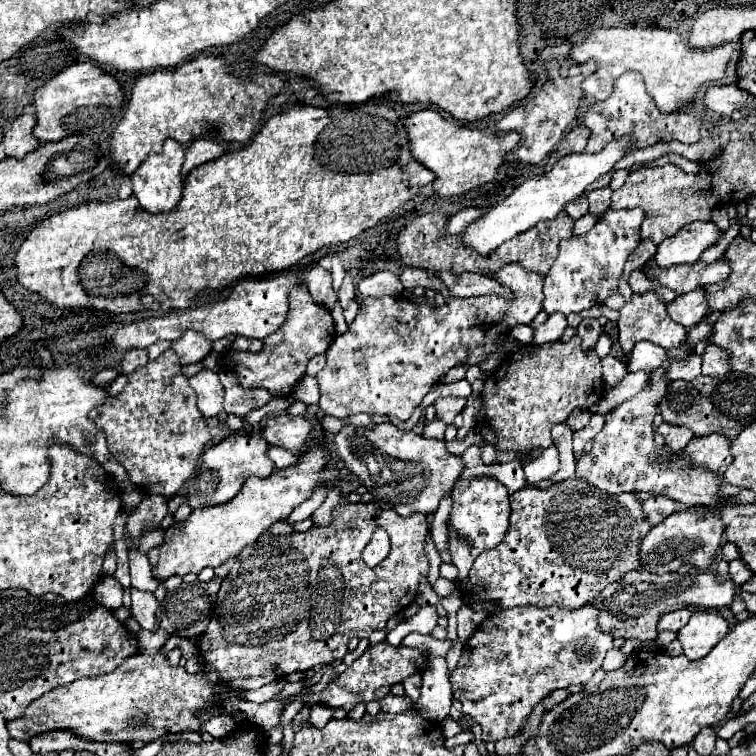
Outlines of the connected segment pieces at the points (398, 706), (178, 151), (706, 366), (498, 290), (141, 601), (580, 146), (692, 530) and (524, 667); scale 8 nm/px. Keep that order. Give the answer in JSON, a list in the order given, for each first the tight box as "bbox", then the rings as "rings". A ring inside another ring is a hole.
[{"bbox":[380,694,414,712],"rings":[[[388,694],[388,696],[380,702],[380,706],[382,706],[382,710],[384,710],[384,712],[402,712],[404,708],[406,708],[406,710],[408,710],[408,708],[412,708],[412,706],[414,706],[414,702],[412,702],[408,696],[398,698],[398,696]]]},{"bbox":[132,140,184,212],"rings":[[[166,140],[164,150],[160,154],[150,154],[144,160],[144,164],[136,170],[136,176],[132,176],[132,190],[146,212],[166,212],[180,202],[184,188],[182,164],[184,164],[184,148],[174,140]]]},{"bbox":[702,344,730,376],"rings":[[[712,344],[702,354],[702,374],[706,376],[724,376],[730,370],[730,354],[724,348]]]},{"bbox":[438,272,514,300],"rings":[[[450,272],[438,274],[438,276],[444,280],[448,290],[460,298],[494,294],[494,296],[502,296],[502,300],[514,300],[514,294],[510,292],[510,288],[500,284],[496,278],[490,278],[490,276],[484,276],[478,272],[464,272],[460,278]]]},{"bbox":[132,588,160,630],"rings":[[[132,588],[132,616],[144,630],[156,630],[156,610],[160,602],[154,598],[152,592],[140,592]]]},{"bbox":[556,126,590,156],"rings":[[[576,126],[572,128],[556,146],[556,156],[566,156],[566,154],[574,154],[574,152],[584,152],[586,142],[590,138],[590,130],[586,126]]]},{"bbox":[640,512,724,574],"rings":[[[674,512],[664,522],[654,526],[640,542],[640,568],[652,574],[666,574],[678,570],[682,564],[692,564],[706,570],[718,556],[718,546],[722,542],[724,524],[718,516],[698,518],[690,512]]]},{"bbox":[450,606,614,742],"rings":[[[514,606],[482,620],[474,636],[464,644],[450,682],[454,698],[462,702],[462,712],[482,726],[484,742],[516,734],[532,706],[544,696],[592,678],[614,640],[610,634],[600,632],[596,618],[598,610],[594,606],[578,610]]]}]

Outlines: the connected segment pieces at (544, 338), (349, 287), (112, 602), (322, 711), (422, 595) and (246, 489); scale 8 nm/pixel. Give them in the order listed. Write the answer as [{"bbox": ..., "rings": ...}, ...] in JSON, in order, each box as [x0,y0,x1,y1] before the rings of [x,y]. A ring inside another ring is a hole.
[{"bbox":[534,313,568,344],"rings":[[[562,313],[552,314],[542,326],[534,330],[534,344],[548,344],[548,342],[558,342],[564,330],[568,327],[566,316]]]},{"bbox":[340,270,354,308],"rings":[[[348,270],[346,272],[346,276],[344,276],[344,284],[342,284],[342,288],[340,288],[340,304],[342,304],[342,308],[346,308],[346,304],[348,304],[348,300],[352,300],[354,298],[354,278],[352,278],[352,272]]]},{"bbox":[96,576,122,610],"rings":[[[102,576],[102,580],[96,584],[96,590],[100,594],[100,600],[106,608],[110,610],[116,610],[122,606],[122,586],[120,582],[114,578],[114,576]]]},{"bbox":[308,704,334,728],"rings":[[[314,704],[314,708],[310,708],[310,718],[308,724],[322,728],[322,724],[326,724],[326,720],[330,720],[334,714],[334,708],[326,708],[324,704]]]},{"bbox":[415,578,441,607],"rings":[[[422,578],[418,588],[418,596],[416,596],[415,602],[422,607],[426,605],[435,605],[440,600],[441,597],[433,591],[427,578]]]},{"bbox":[152,442,328,582],"rings":[[[316,442],[300,454],[298,466],[276,470],[268,478],[250,478],[244,482],[238,496],[226,504],[206,506],[192,510],[186,520],[178,522],[164,530],[164,542],[160,544],[160,560],[152,568],[152,576],[158,582],[168,580],[170,576],[198,574],[202,568],[216,568],[228,558],[240,554],[240,550],[258,540],[274,522],[286,518],[300,502],[308,500],[310,494],[320,486],[320,470],[328,464],[328,452],[324,444]]]}]

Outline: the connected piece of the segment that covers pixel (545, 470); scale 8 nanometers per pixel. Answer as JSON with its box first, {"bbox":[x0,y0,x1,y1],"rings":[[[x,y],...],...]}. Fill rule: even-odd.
{"bbox":[524,446,559,486],"rings":[[[550,446],[546,448],[538,458],[534,458],[530,464],[524,466],[524,474],[526,474],[526,482],[530,486],[538,486],[544,480],[550,480],[559,469],[559,452]]]}

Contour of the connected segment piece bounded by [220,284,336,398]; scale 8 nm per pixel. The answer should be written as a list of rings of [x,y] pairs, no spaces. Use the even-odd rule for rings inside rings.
[[[302,284],[302,288],[294,288],[290,292],[290,316],[286,316],[286,324],[278,326],[278,332],[266,336],[260,352],[242,352],[242,350],[226,350],[220,354],[220,368],[234,372],[242,388],[266,388],[272,396],[290,396],[298,380],[306,374],[306,364],[312,356],[324,354],[336,336],[334,320],[328,308],[316,304]]]

